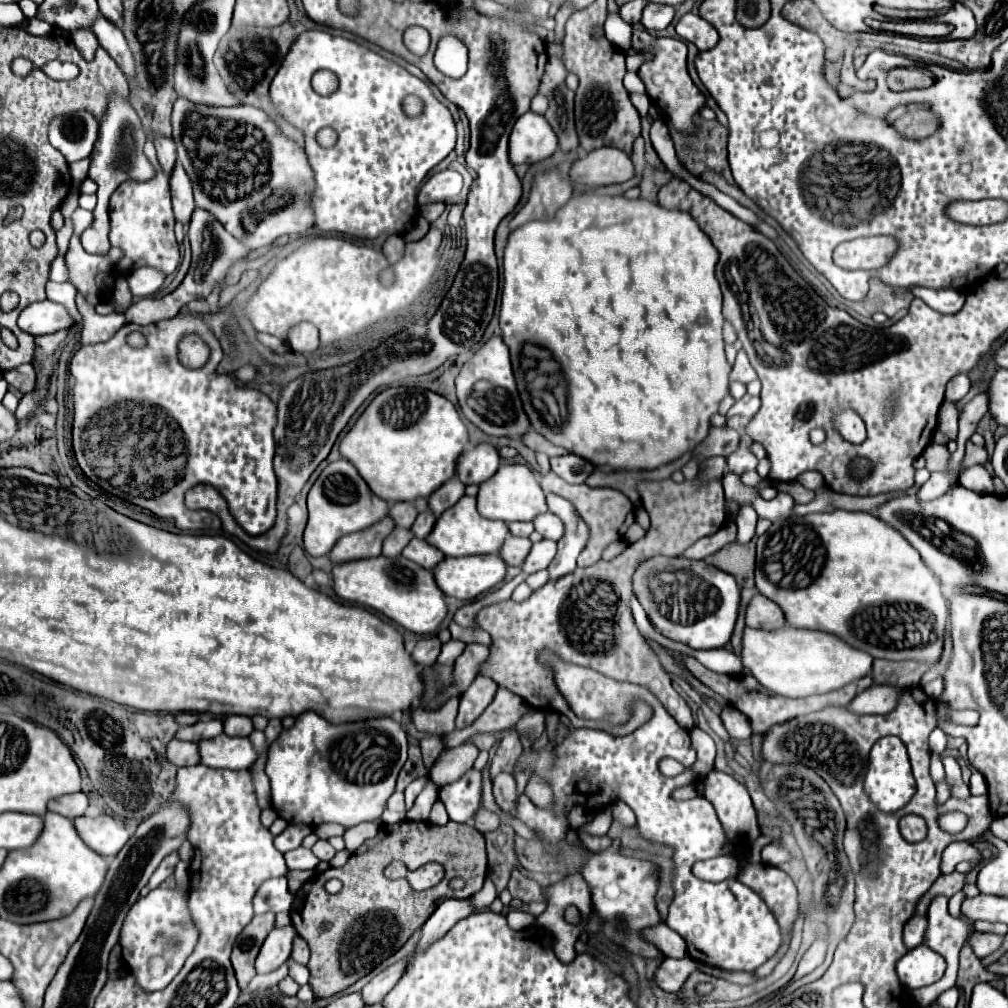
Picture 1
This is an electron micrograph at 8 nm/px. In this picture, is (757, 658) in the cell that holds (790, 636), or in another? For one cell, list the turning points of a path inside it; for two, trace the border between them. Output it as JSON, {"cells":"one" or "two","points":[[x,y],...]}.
{"cells":"one","points":[[775,655]]}

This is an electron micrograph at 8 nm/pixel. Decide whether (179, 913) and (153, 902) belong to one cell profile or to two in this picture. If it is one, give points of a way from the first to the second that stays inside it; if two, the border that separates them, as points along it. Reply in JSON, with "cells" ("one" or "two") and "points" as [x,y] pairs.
{"cells":"one","points":[[170,915]]}

